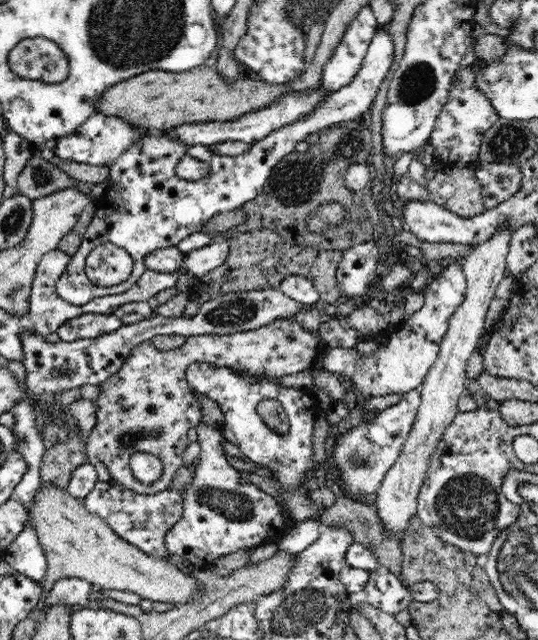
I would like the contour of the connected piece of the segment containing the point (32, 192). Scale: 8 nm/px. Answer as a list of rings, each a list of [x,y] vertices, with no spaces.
[[[40,154],[32,156],[18,176],[19,193],[33,201],[67,187],[75,187],[81,193],[89,195],[93,186],[93,183],[71,178],[63,169],[45,160]]]

